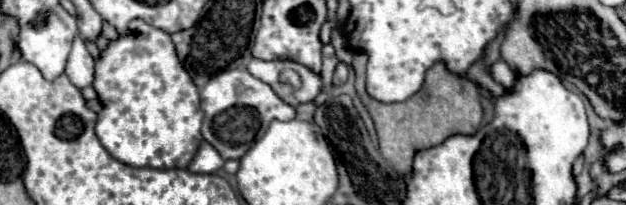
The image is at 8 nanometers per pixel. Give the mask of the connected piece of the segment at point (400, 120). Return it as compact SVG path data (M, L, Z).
M355 51L351 65L355 67L355 75L357 75L355 89L375 121L375 129L377 129L377 137L379 137L379 151L401 175L411 175L413 155L419 149L435 147L435 145L443 143L447 137L463 133L463 131L475 133L481 125L483 109L479 103L477 85L465 77L451 75L443 63L435 63L425 75L423 89L419 89L413 97L409 97L407 101L401 101L401 103L381 103L377 99L369 97L369 93L365 91L367 55L363 51Z

